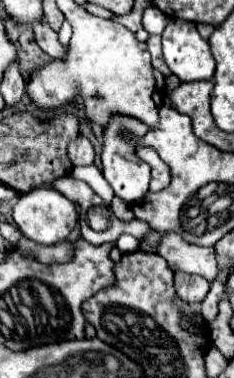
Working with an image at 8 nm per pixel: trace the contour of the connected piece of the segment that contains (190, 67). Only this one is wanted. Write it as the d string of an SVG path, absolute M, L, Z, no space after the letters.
M171 19L163 31L163 59L181 81L203 81L215 73L209 43L197 33L195 23Z

